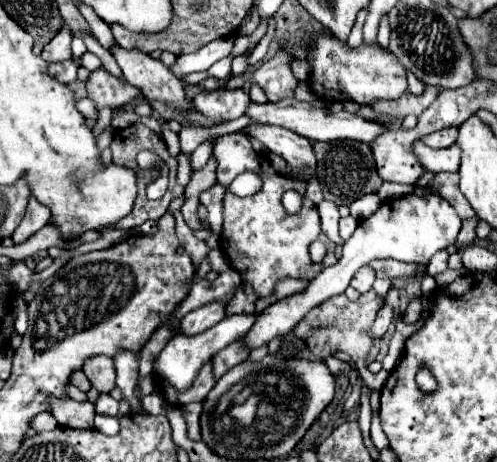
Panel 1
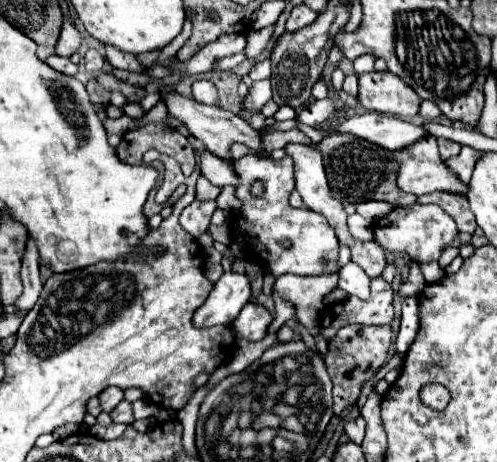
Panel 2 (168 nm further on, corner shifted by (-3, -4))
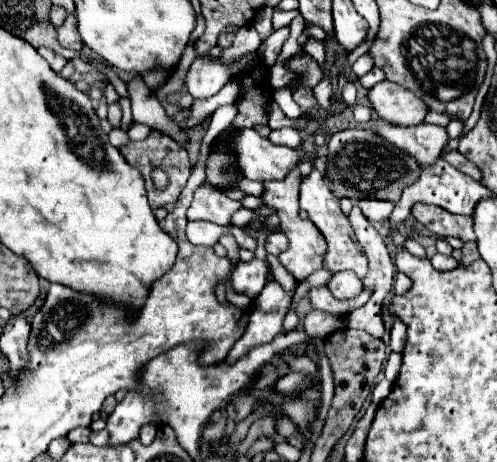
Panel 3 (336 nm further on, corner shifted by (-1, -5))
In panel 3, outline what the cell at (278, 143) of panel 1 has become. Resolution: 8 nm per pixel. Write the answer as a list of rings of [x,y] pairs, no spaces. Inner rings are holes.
[[[313,168],[309,176],[305,176],[301,180],[301,194],[299,194],[299,204],[301,210],[307,212],[309,220],[321,230],[321,234],[327,240],[327,254],[325,254],[325,268],[329,268],[331,272],[341,272],[341,270],[353,270],[359,278],[363,278],[369,270],[369,260],[347,220],[347,216],[341,212],[339,208],[339,198],[333,196],[327,180],[323,178],[323,174]]]

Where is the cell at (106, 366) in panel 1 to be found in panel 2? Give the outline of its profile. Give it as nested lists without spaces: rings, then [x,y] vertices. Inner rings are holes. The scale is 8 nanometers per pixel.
[[[107,387],[101,395],[99,395],[99,401],[101,401],[101,407],[105,413],[111,413],[119,401],[123,399],[123,391],[119,387]]]

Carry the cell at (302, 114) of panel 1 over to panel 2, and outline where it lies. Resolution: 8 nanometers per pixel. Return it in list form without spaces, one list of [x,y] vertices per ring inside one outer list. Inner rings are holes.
[[[365,113],[365,115],[353,115],[345,119],[335,129],[327,129],[327,133],[351,133],[361,139],[367,139],[371,143],[377,143],[389,151],[401,151],[403,147],[409,147],[411,143],[419,141],[423,135],[429,135],[425,127],[401,121],[393,115],[385,113]]]

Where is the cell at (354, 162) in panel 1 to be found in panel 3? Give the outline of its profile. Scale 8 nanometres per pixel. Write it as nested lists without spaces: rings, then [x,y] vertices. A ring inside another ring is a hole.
[[[349,128],[343,132],[335,132],[327,144],[327,180],[337,198],[349,198],[353,202],[363,198],[377,198],[399,202],[405,186],[417,180],[419,164],[409,154],[393,148],[371,130]]]

